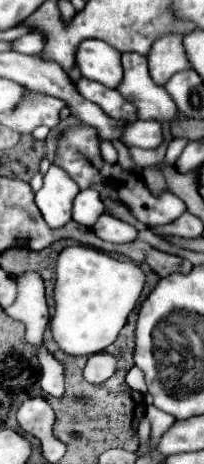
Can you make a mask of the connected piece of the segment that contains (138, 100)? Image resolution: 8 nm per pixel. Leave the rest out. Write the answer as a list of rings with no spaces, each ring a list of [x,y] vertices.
[[[135,52],[123,54],[121,58],[125,76],[123,84],[117,88],[121,96],[137,108],[139,120],[157,120],[173,124],[179,118],[179,110],[167,90],[157,86],[147,70],[147,58]]]

